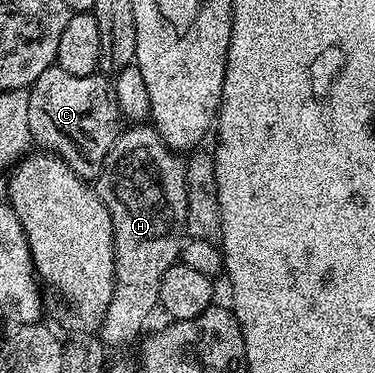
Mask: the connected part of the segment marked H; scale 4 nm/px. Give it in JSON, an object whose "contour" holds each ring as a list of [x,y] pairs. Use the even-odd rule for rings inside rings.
{"contour":[[[133,123],[117,134],[111,151],[105,156],[101,174],[95,178],[99,199],[107,207],[113,224],[113,250],[115,251],[115,291],[107,315],[99,330],[99,338],[109,349],[121,349],[133,340],[159,305],[159,283],[167,267],[178,264],[183,244],[183,230],[189,206],[189,188],[185,182],[186,162],[163,143],[163,139],[149,123]]]}

